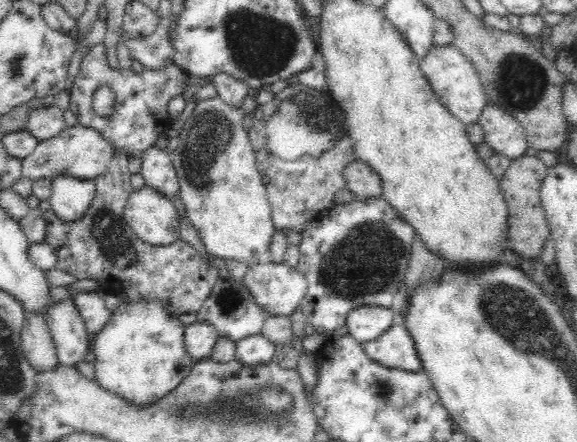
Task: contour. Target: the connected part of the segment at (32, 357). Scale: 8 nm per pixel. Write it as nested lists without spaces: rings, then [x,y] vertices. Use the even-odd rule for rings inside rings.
[[[29,313],[21,331],[22,348],[29,365],[36,371],[51,371],[60,365],[50,329],[43,313]]]

